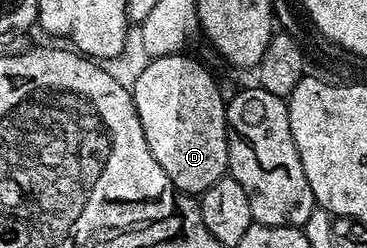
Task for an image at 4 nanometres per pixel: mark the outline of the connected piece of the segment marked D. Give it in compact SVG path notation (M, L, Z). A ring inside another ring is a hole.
M179 52L145 61L140 75L130 82L130 89L138 120L142 124L142 136L146 136L146 144L154 160L158 160L162 172L170 176L173 186L181 194L199 196L228 174L228 121L224 115L226 99L221 94L221 87L212 79L211 72L202 63L183 56Z

